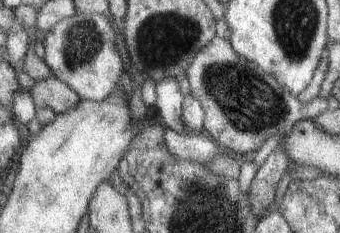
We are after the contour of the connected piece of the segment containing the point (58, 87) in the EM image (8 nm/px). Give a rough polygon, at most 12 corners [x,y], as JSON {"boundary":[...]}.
{"boundary":[[52,74],[34,81],[28,93],[35,107],[57,114],[80,97]]}

